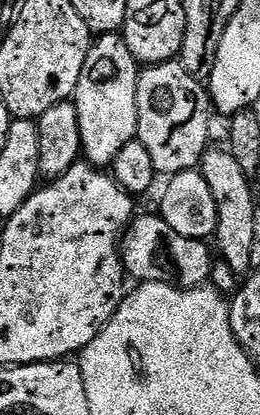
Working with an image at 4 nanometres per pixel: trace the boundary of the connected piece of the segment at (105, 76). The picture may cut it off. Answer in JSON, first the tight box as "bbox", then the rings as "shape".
{"bbox":[74,33,138,167],"shape":[[[105,33],[95,38],[82,75],[76,84],[74,104],[78,111],[78,131],[83,160],[97,167],[111,166],[126,143],[137,140],[138,103],[136,84],[138,62],[127,50],[123,36]]]}

